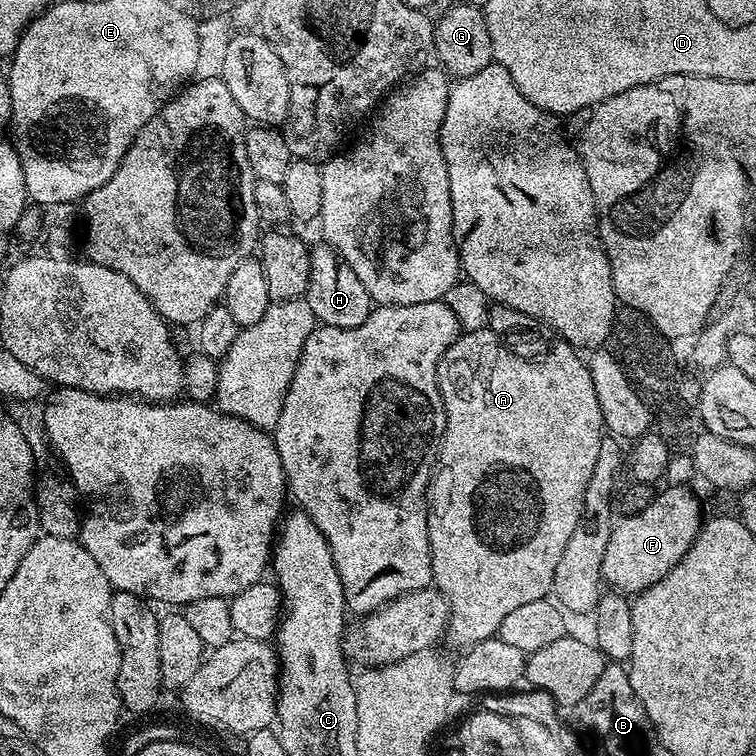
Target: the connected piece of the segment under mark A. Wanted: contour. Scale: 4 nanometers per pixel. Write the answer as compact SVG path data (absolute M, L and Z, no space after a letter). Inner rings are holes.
M489 327L473 332L464 332L442 354L436 367L436 381L440 387L440 397L444 403L444 439L440 442L438 463L428 482L428 533L432 551L432 584L436 591L443 592L448 600L448 626L446 640L459 650L491 640L499 633L502 618L511 614L517 606L526 602L538 602L551 593L554 570L566 551L566 542L574 534L574 526L582 522L584 495L590 474L594 474L594 462L598 459L598 446L606 436L602 410L591 381L590 370L585 357L567 342L556 342L544 355L535 360L514 354Z

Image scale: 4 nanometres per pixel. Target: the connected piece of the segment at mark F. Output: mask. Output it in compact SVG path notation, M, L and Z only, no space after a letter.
M685 485L665 487L665 492L657 491L646 510L638 510L638 514L620 516L610 530L610 542L606 542L606 554L602 554L603 583L609 589L621 594L639 594L646 591L654 582L666 578L678 562L690 550L700 532L702 515L700 516L700 500L691 492L692 488Z

